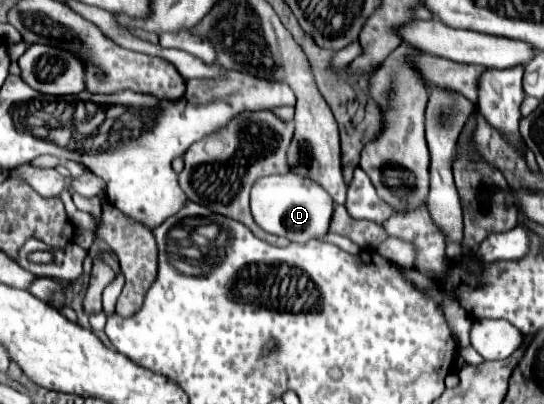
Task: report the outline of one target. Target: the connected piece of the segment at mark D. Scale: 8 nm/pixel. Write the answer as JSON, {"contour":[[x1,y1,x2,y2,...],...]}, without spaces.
{"contour":[[293,171,285,175,261,177,251,189,251,215,255,223,273,233,291,239,293,243,307,243,309,239,321,237,329,231,329,221,333,215,333,199,323,191,313,179,297,175]]}

